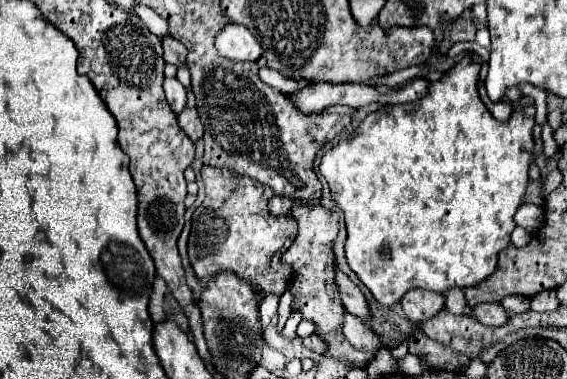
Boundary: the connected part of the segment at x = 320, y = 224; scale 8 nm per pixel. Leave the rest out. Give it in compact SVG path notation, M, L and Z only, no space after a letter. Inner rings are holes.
M304 203L294 205L290 215L298 223L296 241L288 251L282 253L282 263L292 267L292 277L288 287L294 295L294 307L302 313L304 319L316 323L316 333L326 341L328 333L342 331L344 327L344 303L340 299L340 289L336 285L334 269L334 243L338 237L338 215L324 209L322 205L304 207Z

